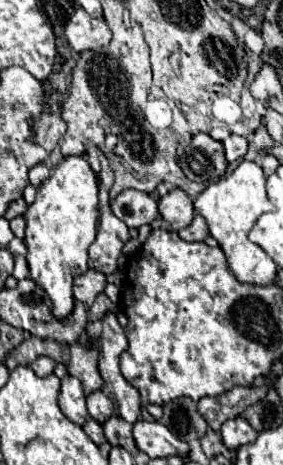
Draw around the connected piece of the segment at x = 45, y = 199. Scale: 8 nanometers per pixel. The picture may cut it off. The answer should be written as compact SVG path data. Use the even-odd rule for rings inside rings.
M86 154L66 156L54 166L52 176L38 188L34 204L30 204L26 218L28 268L30 278L46 290L52 300L52 314L64 318L74 308L72 280L88 270L88 248L96 238L98 228L98 174L88 162Z

